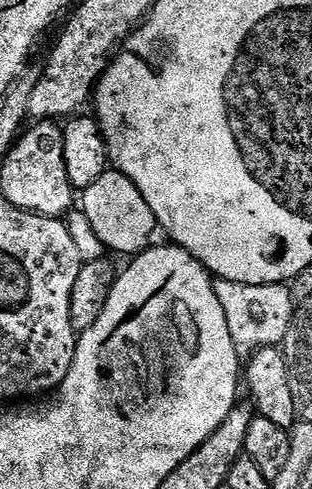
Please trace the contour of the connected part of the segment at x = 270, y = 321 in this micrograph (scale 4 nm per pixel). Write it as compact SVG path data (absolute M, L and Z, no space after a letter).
M215 278L214 288L216 297L220 297L220 305L224 305L224 313L228 317L228 333L232 333L232 341L239 352L253 353L263 347L278 347L285 340L296 310L296 303L290 300L289 286L281 283L244 285Z

